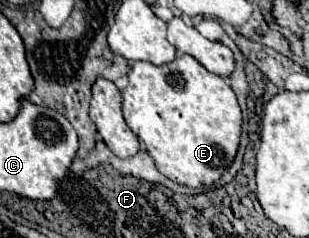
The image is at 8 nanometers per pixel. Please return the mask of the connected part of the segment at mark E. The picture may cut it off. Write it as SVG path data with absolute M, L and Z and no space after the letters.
M179 54L171 64L161 66L151 62L135 62L127 76L129 84L123 90L123 116L127 126L139 136L140 149L150 154L157 170L169 180L189 188L213 186L231 166L241 138L241 110L227 80L209 72L187 54Z

